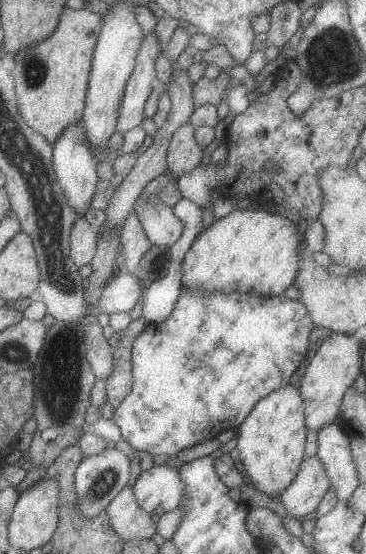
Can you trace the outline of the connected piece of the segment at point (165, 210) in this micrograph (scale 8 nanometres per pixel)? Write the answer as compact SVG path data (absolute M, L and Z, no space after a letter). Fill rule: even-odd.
M141 194L134 206L148 240L159 247L171 247L183 235L185 226L171 207Z

